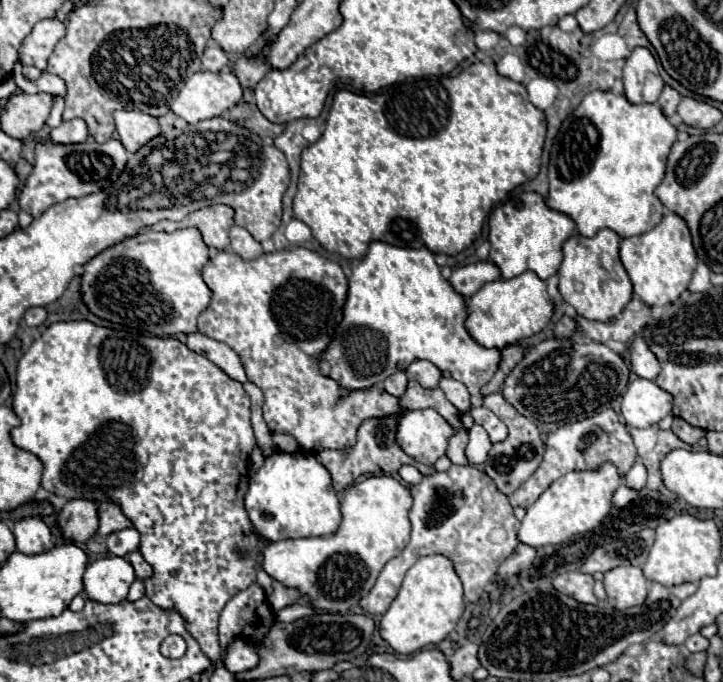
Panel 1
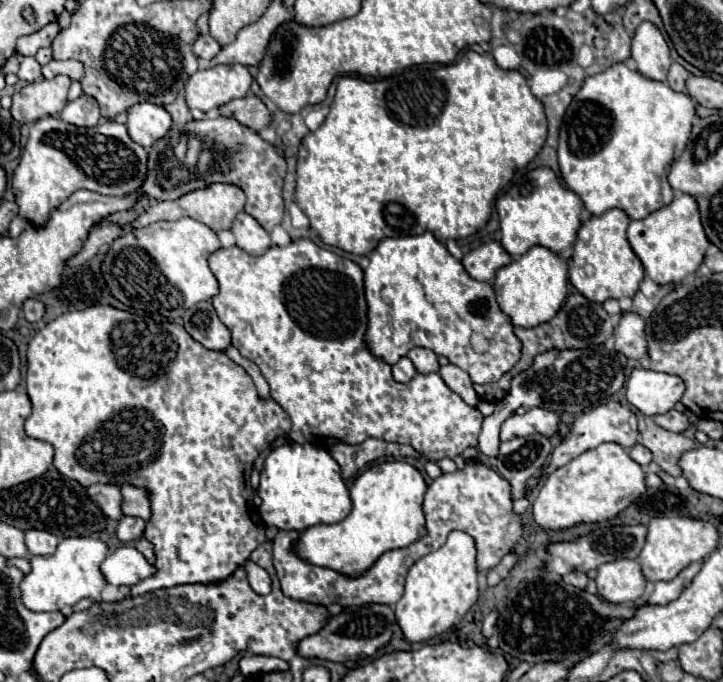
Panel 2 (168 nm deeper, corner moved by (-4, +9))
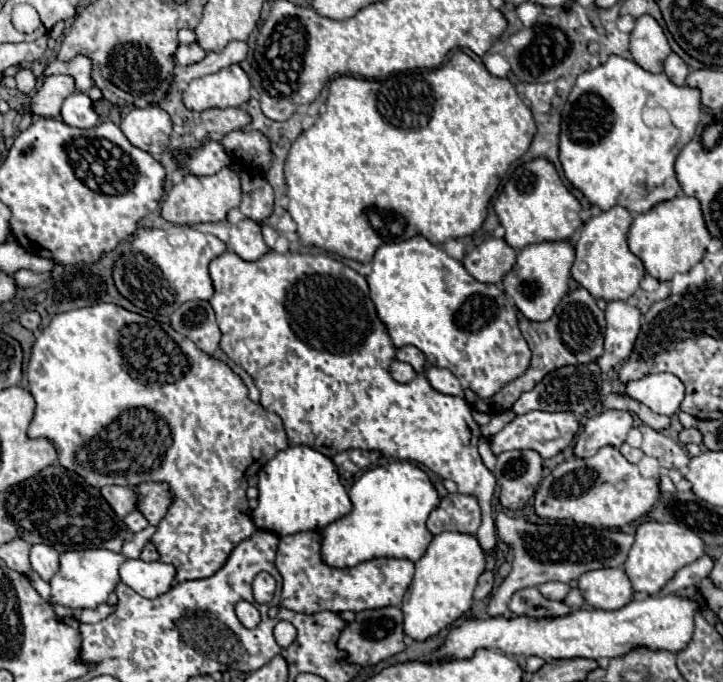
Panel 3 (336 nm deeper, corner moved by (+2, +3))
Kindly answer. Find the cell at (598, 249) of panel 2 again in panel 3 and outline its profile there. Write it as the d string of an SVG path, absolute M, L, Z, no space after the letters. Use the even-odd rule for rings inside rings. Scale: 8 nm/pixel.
M623 206L601 212L583 224L579 232L579 242L575 246L575 262L571 268L571 276L579 286L589 290L593 298L603 298L607 302L629 300L637 292L639 282L645 276L645 268L643 262L627 248L629 226L631 214Z

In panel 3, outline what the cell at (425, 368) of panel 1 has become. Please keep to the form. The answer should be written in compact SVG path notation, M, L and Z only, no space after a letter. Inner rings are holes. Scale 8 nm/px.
M415 346L399 348L399 350L397 350L397 360L411 364L411 366L413 366L413 370L415 370L417 374L423 374L423 372L425 372L425 362L427 362L427 360L425 360L423 352L421 352L421 350L417 350Z

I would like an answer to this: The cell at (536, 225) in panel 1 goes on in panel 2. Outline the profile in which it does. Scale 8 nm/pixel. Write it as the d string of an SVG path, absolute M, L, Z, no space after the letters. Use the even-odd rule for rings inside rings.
M547 166L533 168L515 178L515 182L497 198L497 212L501 222L501 244L511 256L525 254L531 246L547 246L549 250L563 252L573 246L581 228L581 198L563 188L555 172Z

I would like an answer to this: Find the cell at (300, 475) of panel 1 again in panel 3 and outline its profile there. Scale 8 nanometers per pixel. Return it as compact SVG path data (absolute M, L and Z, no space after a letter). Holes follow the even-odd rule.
M289 446L287 450L281 450L271 458L261 470L259 470L259 506L253 510L253 522L259 530L269 530L279 536L297 534L305 530L321 530L327 524L339 520L341 516L351 512L351 500L347 496L347 490L343 488L337 468L331 462L331 458L323 456L321 452L307 448L307 446Z

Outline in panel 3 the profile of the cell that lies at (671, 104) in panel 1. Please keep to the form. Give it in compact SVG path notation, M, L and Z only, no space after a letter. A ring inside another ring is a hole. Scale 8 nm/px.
M669 54L669 58L665 60L665 74L669 76L669 80L673 80L673 84L681 86L681 84L685 84L689 68L677 54Z

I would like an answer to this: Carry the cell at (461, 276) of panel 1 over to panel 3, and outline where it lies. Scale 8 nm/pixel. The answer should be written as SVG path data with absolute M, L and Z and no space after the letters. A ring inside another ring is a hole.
M489 238L463 258L465 270L479 282L497 284L513 268L517 252L505 240Z

